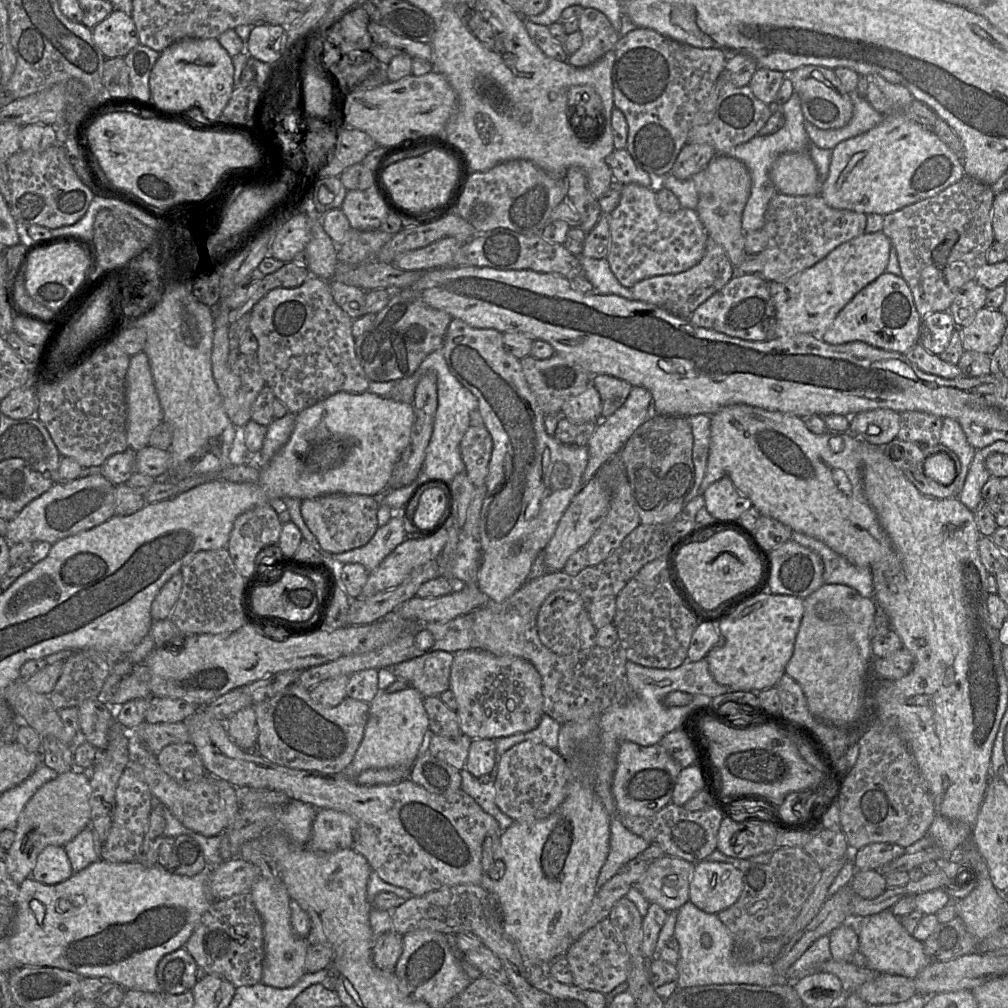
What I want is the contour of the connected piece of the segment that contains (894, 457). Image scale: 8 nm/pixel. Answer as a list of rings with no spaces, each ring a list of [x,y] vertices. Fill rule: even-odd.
[[[895,438],[880,447],[892,464],[902,471],[920,493],[938,499],[958,498],[959,493],[955,493],[954,480],[950,484],[942,485],[926,477],[923,472],[923,464],[928,456],[949,452],[945,446],[905,442]]]

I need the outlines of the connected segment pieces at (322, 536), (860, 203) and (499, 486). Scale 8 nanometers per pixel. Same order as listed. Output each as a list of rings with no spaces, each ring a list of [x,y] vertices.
[[[329,494],[304,499],[301,514],[320,546],[330,553],[342,553],[365,545],[378,529],[379,504],[373,496],[361,494]]]
[[[879,74],[867,76],[888,99],[893,112],[874,128],[832,149],[829,172],[821,183],[819,195],[835,209],[884,216],[938,194],[962,179],[965,173],[960,158],[932,129],[906,117],[902,109],[915,99],[906,87],[890,83]]]
[[[452,319],[444,340],[444,357],[450,373],[476,397],[483,425],[493,441],[479,523],[482,555],[476,583],[490,601],[502,602],[526,583],[533,562],[552,538],[572,499],[582,489],[588,448],[587,445],[564,445],[546,433],[545,415],[528,386],[520,360],[505,350],[500,331],[473,328],[460,319]]]

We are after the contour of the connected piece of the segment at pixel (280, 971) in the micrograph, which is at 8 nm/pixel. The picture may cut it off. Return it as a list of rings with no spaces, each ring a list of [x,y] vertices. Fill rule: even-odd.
[[[259,878],[251,889],[254,905],[263,922],[264,952],[261,982],[275,988],[295,985],[307,973],[305,958],[309,948],[306,938],[297,936],[291,926],[291,898],[281,878]]]

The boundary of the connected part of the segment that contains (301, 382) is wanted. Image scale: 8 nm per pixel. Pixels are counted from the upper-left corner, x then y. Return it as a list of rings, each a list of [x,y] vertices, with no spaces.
[[[312,275],[299,287],[273,289],[253,307],[249,330],[258,341],[257,360],[261,374],[266,382],[266,386],[272,389],[275,397],[286,405],[290,413],[298,414],[338,392],[360,394],[367,391],[371,381],[367,377],[356,355],[355,338],[352,333],[353,322],[354,320],[334,301],[330,282]]]

